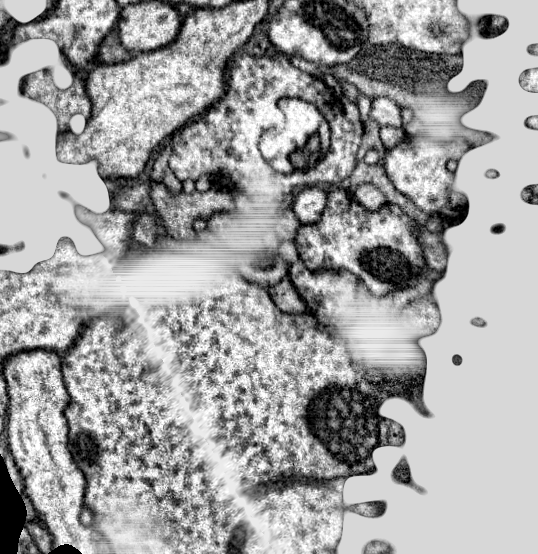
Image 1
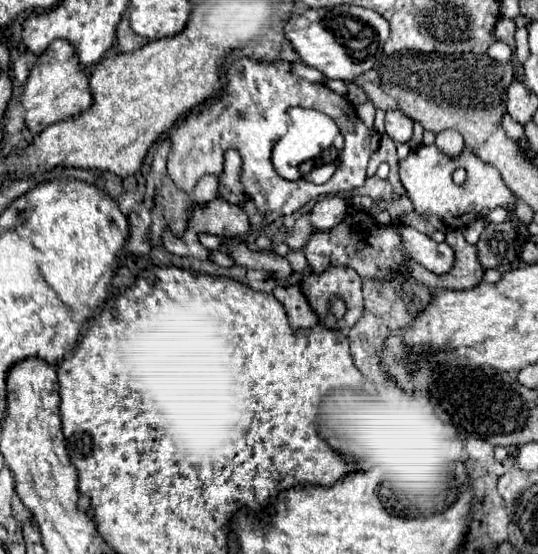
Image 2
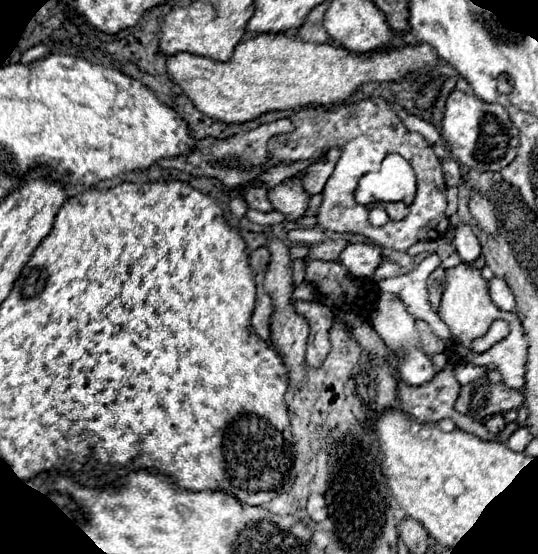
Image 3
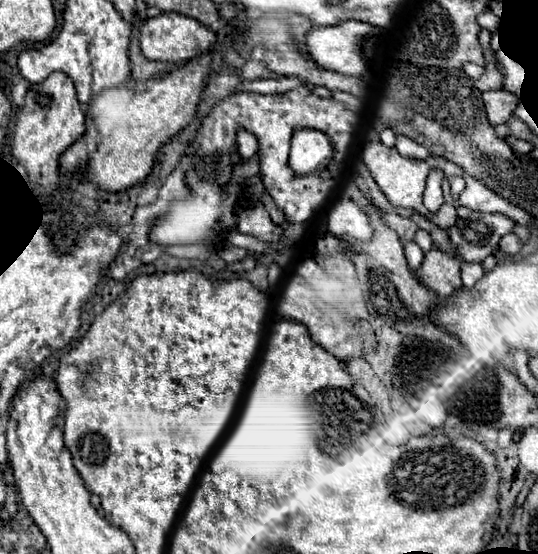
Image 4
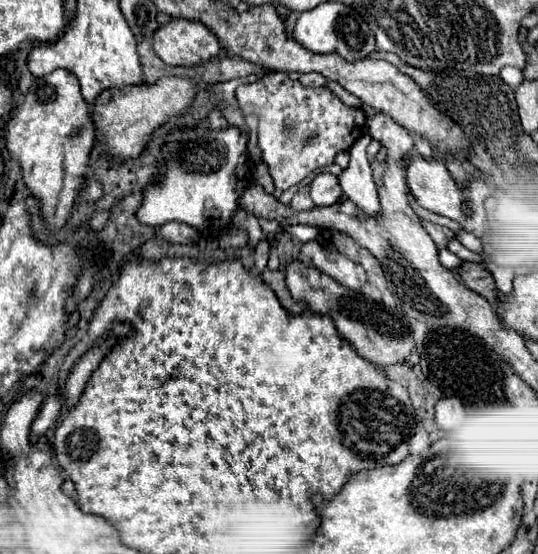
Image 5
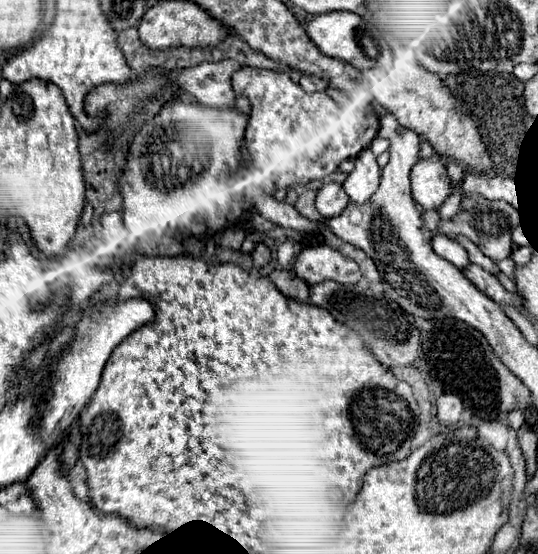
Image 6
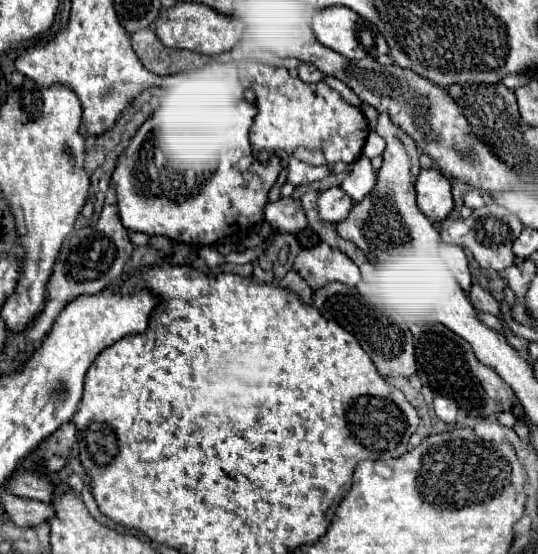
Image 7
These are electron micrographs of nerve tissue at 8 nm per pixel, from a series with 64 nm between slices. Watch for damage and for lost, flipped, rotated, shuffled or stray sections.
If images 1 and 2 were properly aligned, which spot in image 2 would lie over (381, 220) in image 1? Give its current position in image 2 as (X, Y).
(390, 229)

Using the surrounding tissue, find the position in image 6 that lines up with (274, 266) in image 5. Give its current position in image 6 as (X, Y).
(274, 269)

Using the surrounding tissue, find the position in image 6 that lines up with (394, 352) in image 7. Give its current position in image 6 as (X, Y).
(401, 343)

